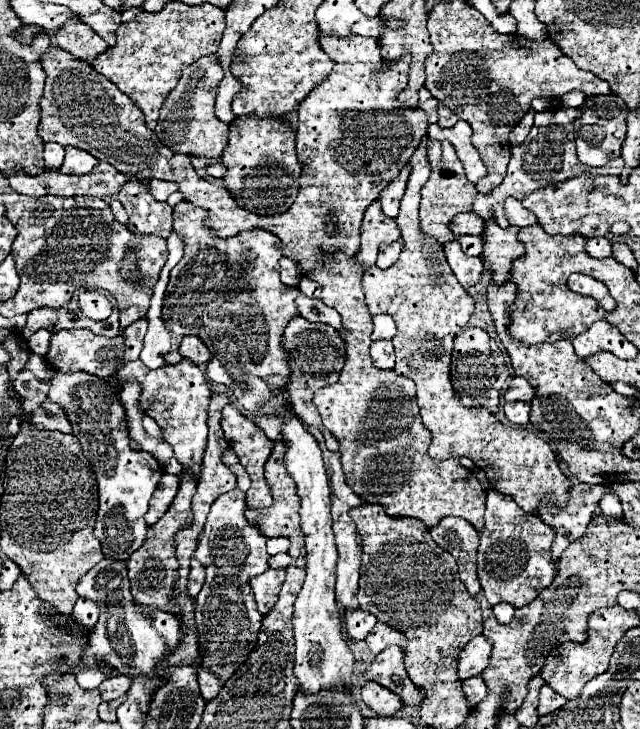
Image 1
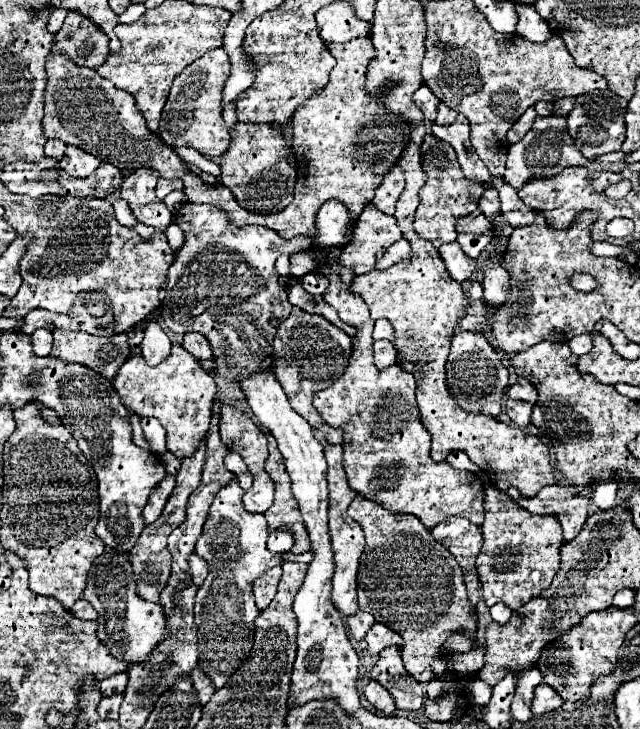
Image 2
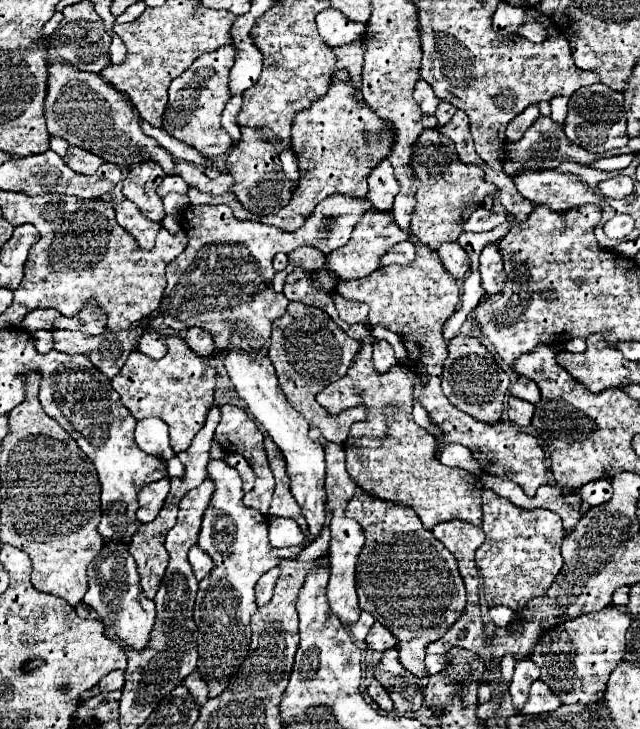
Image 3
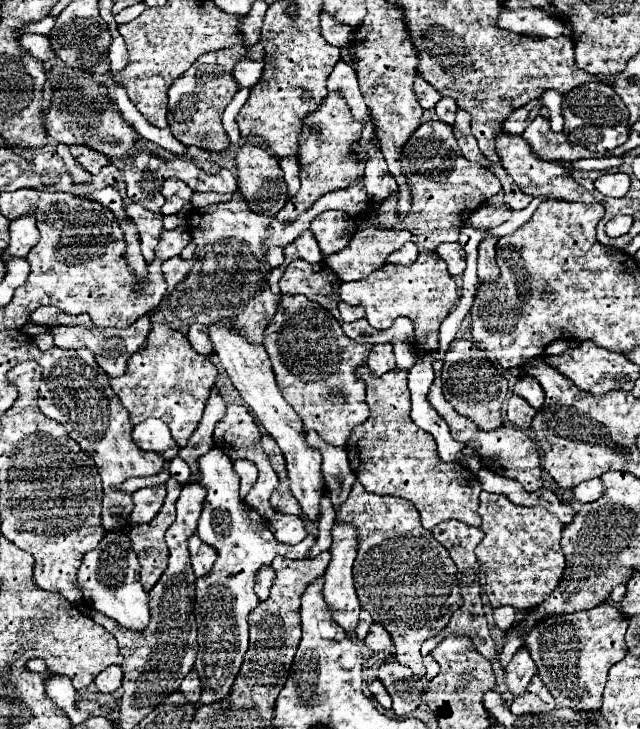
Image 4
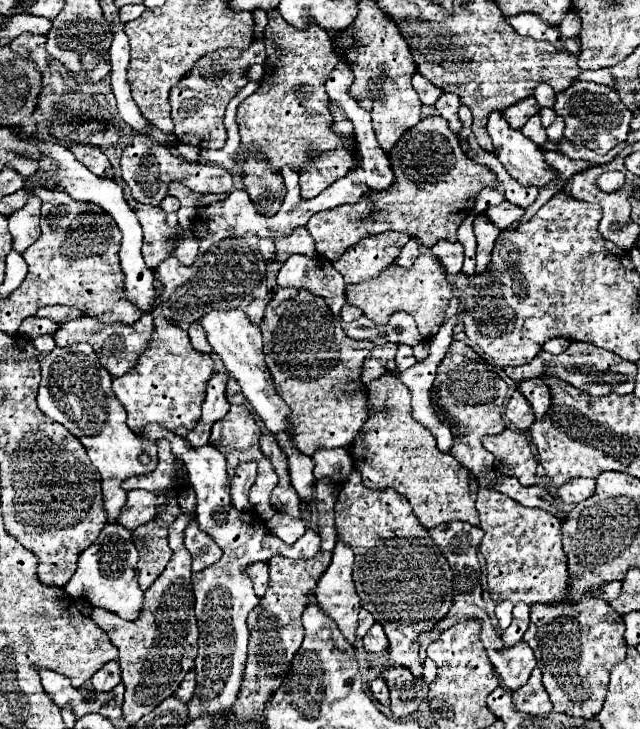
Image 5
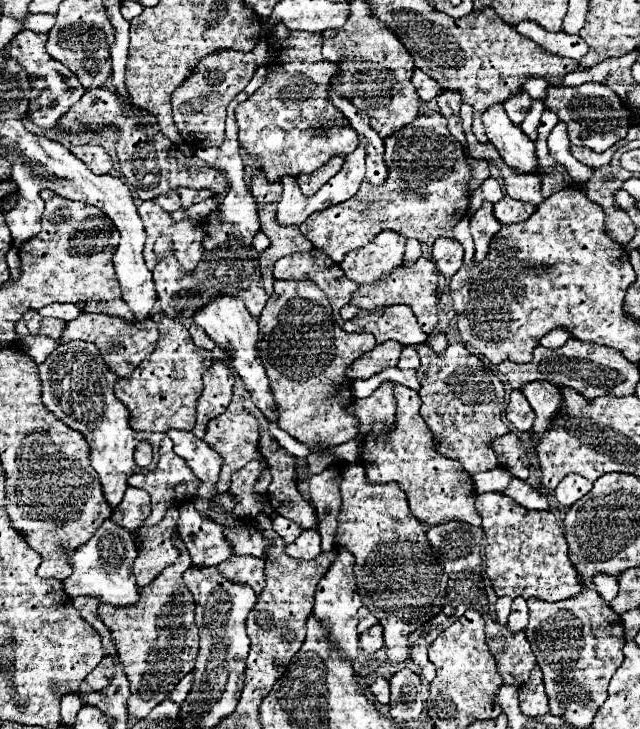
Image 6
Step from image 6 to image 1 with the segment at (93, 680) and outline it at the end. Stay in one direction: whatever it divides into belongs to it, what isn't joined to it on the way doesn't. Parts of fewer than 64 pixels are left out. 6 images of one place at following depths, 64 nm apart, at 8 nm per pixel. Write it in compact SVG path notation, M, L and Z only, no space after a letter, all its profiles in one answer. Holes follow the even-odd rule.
M112 676L112 678L104 680L98 686L98 690L102 692L102 700L116 700L128 692L130 684L132 684L132 680L128 676Z

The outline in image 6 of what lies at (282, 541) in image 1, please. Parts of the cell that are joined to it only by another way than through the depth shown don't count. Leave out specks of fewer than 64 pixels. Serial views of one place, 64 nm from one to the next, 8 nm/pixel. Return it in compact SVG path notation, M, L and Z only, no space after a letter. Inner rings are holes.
M274 516L272 518L272 528L276 530L276 534L280 536L280 538L284 538L284 542L286 544L290 544L290 542L294 542L298 536L300 536L300 532L302 532L302 528L296 524L296 522L292 522L292 520L288 520L288 518L282 518L282 516Z

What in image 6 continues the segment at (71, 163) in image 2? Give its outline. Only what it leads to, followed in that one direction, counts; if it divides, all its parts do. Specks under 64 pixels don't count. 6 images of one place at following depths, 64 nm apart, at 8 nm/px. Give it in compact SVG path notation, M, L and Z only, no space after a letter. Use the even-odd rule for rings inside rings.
M74 146L72 154L82 160L94 174L108 174L112 170L112 160L102 146Z

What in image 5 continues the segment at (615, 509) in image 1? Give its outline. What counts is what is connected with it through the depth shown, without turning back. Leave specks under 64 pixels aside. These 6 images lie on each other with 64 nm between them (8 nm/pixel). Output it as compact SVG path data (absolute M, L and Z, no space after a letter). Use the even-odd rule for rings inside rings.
M574 478L572 482L558 488L560 500L570 502L570 504L578 504L586 500L588 496L592 496L594 492L596 492L596 480L592 478Z

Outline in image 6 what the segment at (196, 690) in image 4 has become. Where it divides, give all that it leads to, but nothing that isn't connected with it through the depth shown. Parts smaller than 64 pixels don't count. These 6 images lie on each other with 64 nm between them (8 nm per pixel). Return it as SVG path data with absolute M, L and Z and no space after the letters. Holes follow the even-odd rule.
M190 672L190 674L186 674L186 676L176 684L176 688L172 690L170 698L172 698L172 700L176 700L178 704L182 704L182 702L186 700L186 696L188 696L190 688L192 688L192 682L194 682L194 676L192 676L192 672Z

